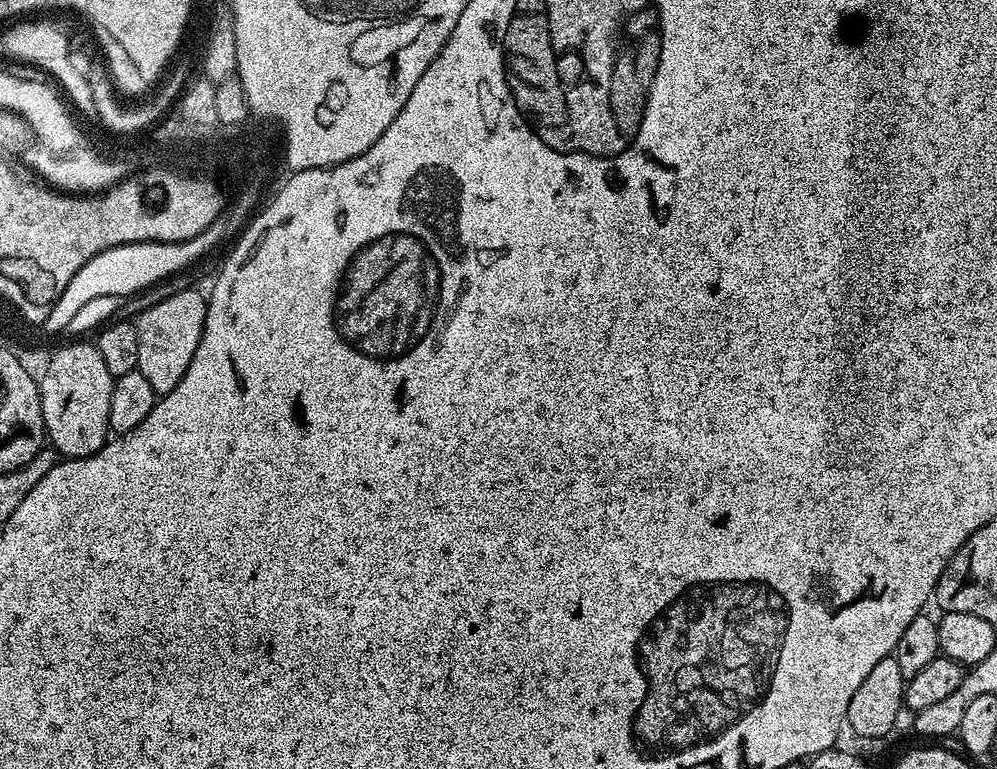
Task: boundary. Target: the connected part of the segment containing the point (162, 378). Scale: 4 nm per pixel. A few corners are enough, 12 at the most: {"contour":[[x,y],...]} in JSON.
{"contour":[[192,286],[135,317],[138,370],[174,390],[198,350],[208,301]]}

